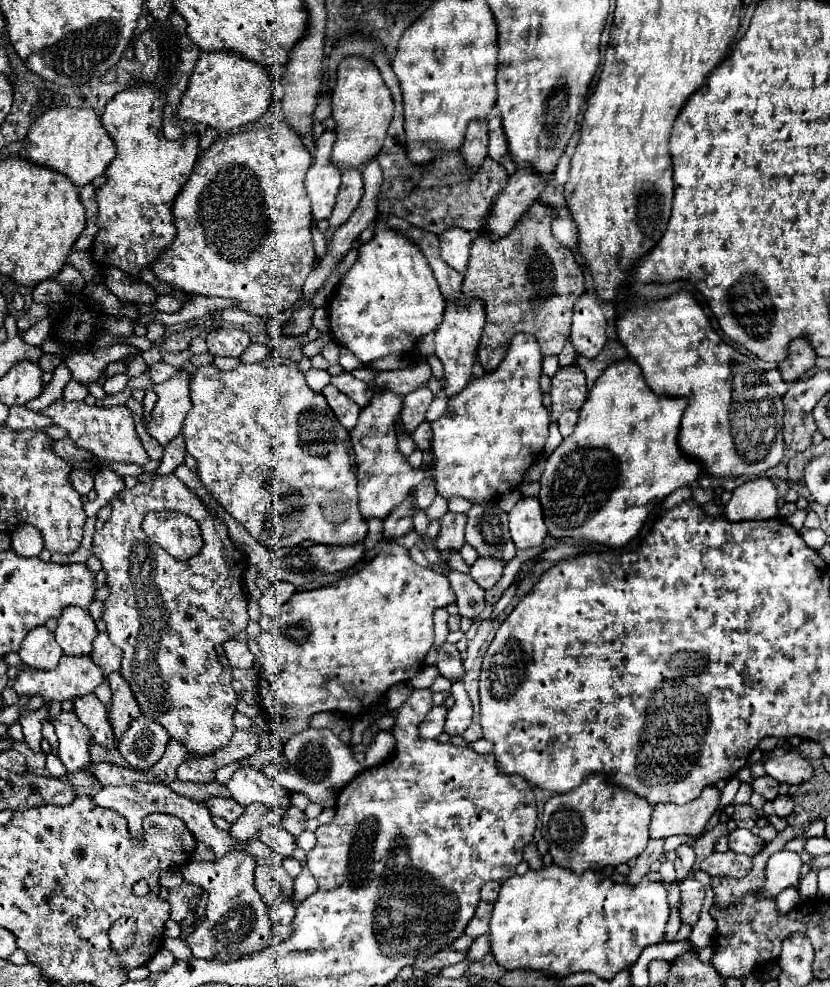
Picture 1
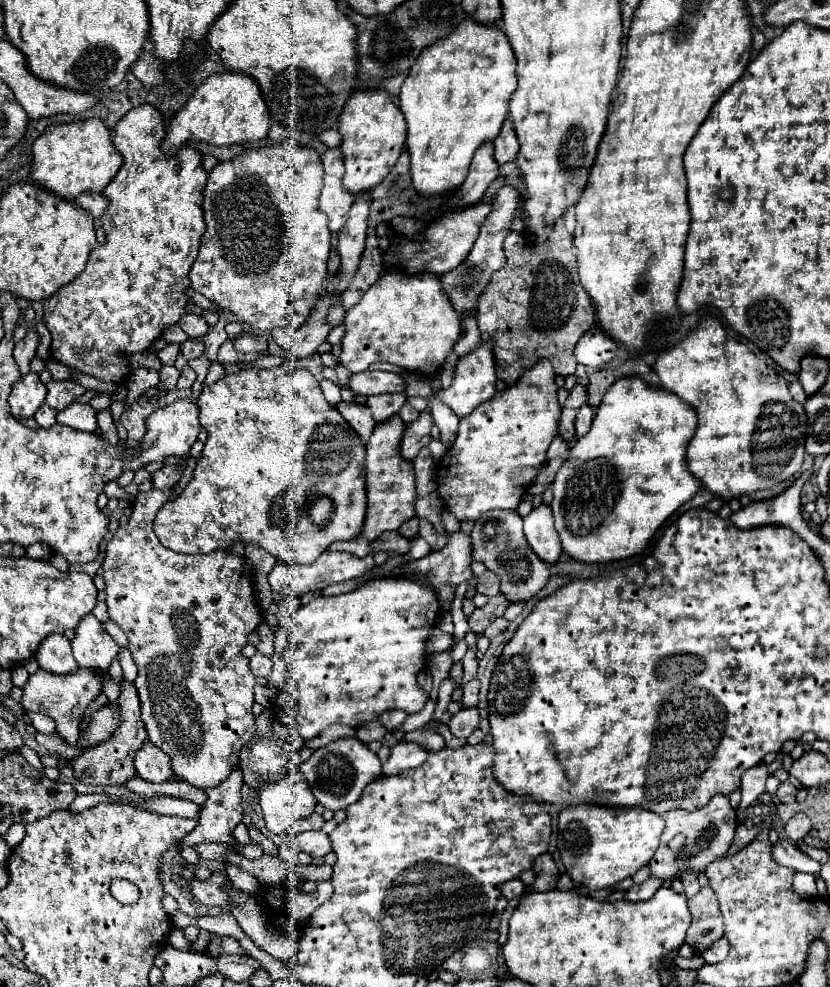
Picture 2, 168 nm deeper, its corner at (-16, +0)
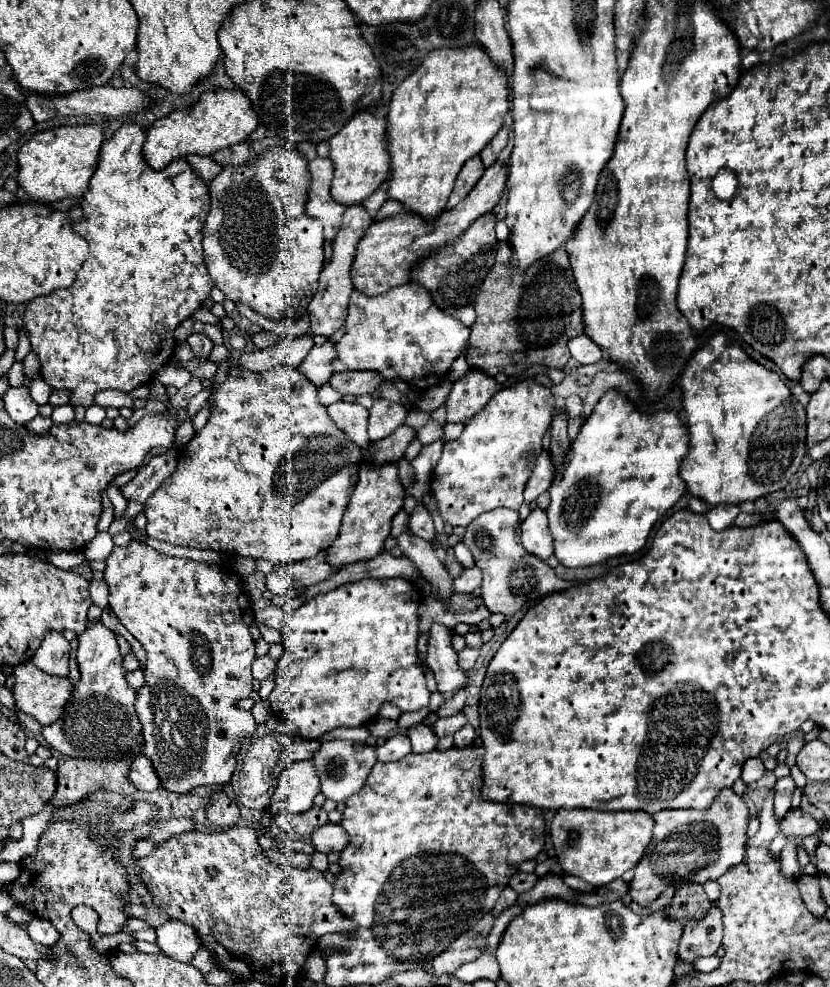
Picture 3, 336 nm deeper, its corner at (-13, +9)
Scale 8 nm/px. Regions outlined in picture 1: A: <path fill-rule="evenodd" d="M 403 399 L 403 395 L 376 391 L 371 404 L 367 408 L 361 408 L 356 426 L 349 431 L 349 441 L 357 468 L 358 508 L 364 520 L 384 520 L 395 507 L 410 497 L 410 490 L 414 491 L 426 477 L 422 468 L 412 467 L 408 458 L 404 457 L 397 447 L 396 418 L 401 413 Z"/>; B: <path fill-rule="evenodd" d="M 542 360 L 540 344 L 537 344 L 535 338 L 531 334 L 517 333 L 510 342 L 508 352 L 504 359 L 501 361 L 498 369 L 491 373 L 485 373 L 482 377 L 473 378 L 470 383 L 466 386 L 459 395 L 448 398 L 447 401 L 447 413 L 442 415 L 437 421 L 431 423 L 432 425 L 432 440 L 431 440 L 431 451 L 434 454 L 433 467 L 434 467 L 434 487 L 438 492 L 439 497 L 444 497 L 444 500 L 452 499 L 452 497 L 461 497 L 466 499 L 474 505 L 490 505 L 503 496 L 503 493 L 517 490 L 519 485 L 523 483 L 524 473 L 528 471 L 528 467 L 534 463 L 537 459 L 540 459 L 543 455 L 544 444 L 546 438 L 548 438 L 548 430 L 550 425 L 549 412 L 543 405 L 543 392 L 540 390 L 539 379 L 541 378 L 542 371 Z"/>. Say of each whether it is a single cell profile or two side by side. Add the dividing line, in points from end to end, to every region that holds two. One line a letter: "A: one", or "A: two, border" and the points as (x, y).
A: one
B: one

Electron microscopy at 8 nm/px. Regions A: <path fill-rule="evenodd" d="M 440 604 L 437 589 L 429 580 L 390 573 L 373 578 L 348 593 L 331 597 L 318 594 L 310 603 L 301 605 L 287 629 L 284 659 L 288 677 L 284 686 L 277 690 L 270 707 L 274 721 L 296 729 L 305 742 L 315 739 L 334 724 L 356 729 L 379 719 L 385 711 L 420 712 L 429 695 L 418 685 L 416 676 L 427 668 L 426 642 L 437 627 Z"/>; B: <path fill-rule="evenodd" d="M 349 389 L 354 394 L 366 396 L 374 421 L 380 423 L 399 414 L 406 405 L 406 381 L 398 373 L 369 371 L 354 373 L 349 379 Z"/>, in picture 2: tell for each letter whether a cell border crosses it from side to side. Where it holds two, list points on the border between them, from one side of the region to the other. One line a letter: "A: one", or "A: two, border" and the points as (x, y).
A: one
B: two, border (403, 393), (383, 393), (366, 396)

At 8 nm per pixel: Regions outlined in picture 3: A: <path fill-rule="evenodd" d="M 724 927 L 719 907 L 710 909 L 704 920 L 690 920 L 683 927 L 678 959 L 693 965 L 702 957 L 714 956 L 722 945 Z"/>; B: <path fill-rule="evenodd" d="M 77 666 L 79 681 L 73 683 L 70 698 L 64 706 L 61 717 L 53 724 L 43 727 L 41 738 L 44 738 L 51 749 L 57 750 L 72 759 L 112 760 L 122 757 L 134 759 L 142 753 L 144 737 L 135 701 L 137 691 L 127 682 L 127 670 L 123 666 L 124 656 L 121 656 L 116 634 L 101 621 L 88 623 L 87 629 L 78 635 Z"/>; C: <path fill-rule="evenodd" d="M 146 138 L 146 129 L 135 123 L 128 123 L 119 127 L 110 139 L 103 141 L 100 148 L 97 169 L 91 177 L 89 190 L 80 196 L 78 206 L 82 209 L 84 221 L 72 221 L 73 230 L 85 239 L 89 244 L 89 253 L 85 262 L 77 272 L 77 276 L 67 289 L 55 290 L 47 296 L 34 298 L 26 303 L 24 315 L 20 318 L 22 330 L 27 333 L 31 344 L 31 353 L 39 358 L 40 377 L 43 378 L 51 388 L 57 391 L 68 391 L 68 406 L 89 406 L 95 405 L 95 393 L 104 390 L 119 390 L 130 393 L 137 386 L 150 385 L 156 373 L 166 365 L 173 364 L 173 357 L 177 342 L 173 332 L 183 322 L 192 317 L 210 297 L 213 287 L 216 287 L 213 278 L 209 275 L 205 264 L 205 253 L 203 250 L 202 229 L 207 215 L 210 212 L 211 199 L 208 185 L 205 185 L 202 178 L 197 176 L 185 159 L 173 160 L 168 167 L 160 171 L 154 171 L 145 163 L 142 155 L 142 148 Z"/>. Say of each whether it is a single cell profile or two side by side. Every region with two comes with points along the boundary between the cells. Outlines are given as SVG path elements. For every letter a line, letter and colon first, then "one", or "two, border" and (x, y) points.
A: one
B: one
C: one

